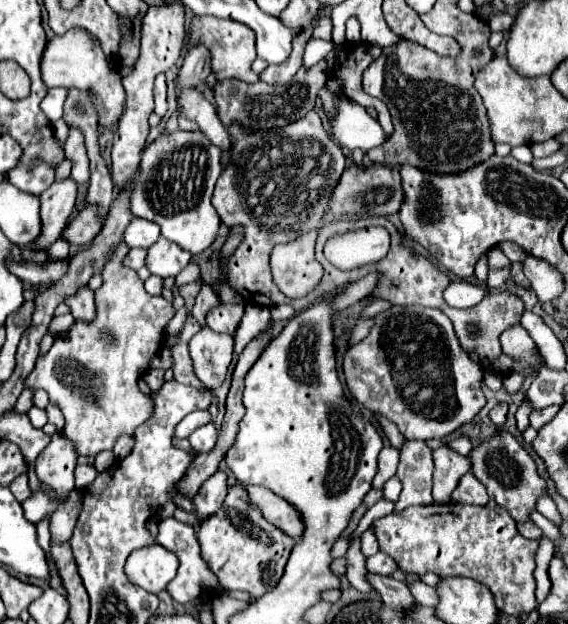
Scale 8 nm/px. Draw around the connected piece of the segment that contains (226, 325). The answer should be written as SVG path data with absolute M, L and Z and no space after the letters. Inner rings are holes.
M219 304L217 308L213 308L207 314L207 326L215 332L223 332L223 334L235 334L241 318L243 318L245 306L239 304Z

